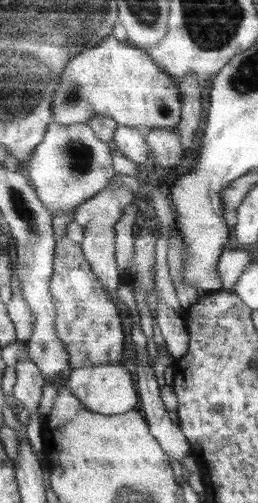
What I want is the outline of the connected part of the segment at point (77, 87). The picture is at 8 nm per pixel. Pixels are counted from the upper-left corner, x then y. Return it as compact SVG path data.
M110 35L97 47L86 49L70 61L62 74L62 82L55 92L52 106L55 122L61 125L88 123L94 115L104 115L112 117L121 125L146 132L155 128L178 127L182 121L183 102L179 83L155 63L147 50L137 48L128 41L119 41Z

